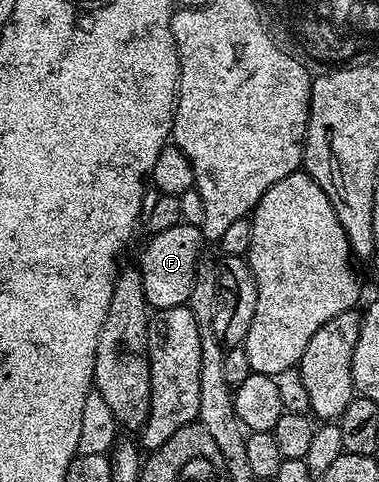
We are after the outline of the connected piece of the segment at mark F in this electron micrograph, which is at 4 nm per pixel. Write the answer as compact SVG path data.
M181 224L166 228L166 232L161 234L151 235L147 240L148 247L140 258L140 282L144 285L143 301L147 302L153 311L185 305L194 284L196 261L202 253L200 227Z

